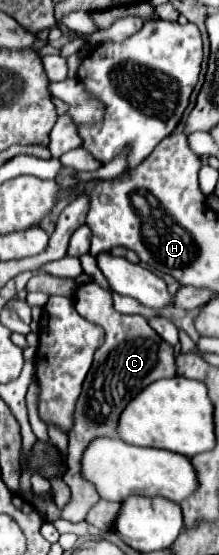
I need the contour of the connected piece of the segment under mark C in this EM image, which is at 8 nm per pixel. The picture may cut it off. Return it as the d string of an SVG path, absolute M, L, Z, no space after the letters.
M87 282L77 286L73 294L73 306L83 318L87 318L93 324L99 324L105 330L105 344L95 352L93 366L83 382L83 392L75 404L75 414L73 414L75 424L69 430L69 454L67 454L69 472L67 478L63 480L71 488L71 500L61 510L61 516L71 522L81 522L99 500L99 494L95 492L95 484L83 480L81 474L81 458L87 444L103 436L117 438L117 424L125 406L151 382L177 376L177 364L175 364L173 348L165 340L161 340L161 336L149 326L149 322L139 314L119 314L113 308L111 290L101 288L97 282Z

